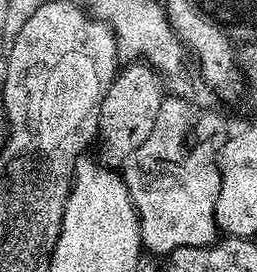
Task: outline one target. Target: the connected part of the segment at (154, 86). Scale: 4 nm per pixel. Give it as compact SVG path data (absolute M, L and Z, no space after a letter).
M129 62L120 69L119 74L111 82L111 90L107 90L107 98L103 98L101 117L99 118L99 144L105 147L109 156L125 156L136 152L147 138L151 138L151 130L159 127L162 119L161 107L167 95L167 89L163 85L163 77L152 64L144 62Z

